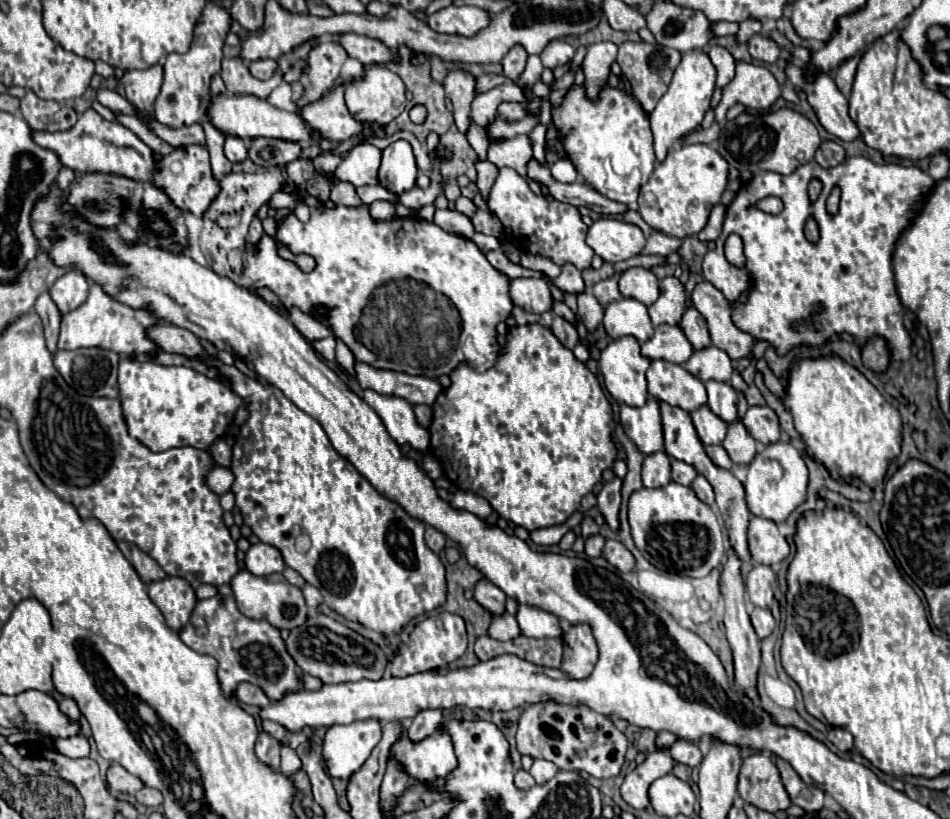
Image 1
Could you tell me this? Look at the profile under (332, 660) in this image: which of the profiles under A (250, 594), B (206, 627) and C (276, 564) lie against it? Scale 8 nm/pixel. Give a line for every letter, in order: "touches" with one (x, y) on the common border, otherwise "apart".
A: touches (302, 622)
B: touches (291, 655)
C: apart

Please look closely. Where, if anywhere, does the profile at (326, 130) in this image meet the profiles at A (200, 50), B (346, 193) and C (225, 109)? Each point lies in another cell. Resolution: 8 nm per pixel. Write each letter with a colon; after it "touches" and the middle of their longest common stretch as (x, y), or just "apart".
A: apart
B: apart
C: touches (305, 124)

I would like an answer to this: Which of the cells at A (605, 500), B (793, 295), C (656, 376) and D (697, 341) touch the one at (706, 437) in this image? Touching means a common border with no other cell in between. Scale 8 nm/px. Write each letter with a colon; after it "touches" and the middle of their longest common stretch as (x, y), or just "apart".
A: apart
B: apart
C: touches (698, 408)
D: apart

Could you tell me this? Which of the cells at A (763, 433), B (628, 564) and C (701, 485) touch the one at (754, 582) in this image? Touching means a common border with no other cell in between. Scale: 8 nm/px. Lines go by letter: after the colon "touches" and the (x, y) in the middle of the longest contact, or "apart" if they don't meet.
A: apart
B: apart
C: apart

